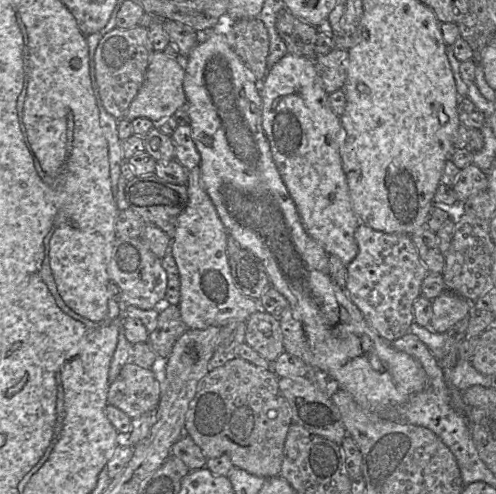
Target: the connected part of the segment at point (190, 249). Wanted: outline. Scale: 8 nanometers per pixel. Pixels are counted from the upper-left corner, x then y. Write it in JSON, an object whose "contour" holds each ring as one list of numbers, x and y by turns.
{"contour":[[200,166,189,171,188,203,177,219,171,250,180,279,181,319,188,330,224,327,232,321,247,321,260,310,259,300,244,296,234,283,227,255,227,231,201,181]]}

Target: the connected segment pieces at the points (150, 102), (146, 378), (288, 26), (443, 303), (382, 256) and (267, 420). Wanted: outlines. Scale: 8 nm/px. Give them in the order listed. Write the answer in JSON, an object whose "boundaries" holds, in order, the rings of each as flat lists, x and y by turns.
{"boundaries":[[[153,51,142,86,122,119,131,122,136,118,147,118,152,122,162,122,172,117,186,103,183,79,184,69,175,59,166,56,163,51]],[[131,361,127,362,120,371,116,380,109,384,107,402,113,405,131,419,146,413,155,412,161,397,161,385,150,369,142,368]],[[283,9,277,15,275,28,289,53,314,58,316,55,314,51,316,27,301,21,287,9]],[[444,291,432,300,433,316,430,329,437,333,446,333,465,316,467,316,473,304,461,296]],[[361,223,354,238,358,253,347,265,345,289,369,326,381,338,393,342,409,333,414,322,414,302,422,295,421,285,429,272,410,235,389,234]],[[242,358,211,370,199,382,185,417,185,434,201,449,206,459,227,456,235,468,262,477,280,476,283,451,291,418,290,406,282,395,274,372]]]}

